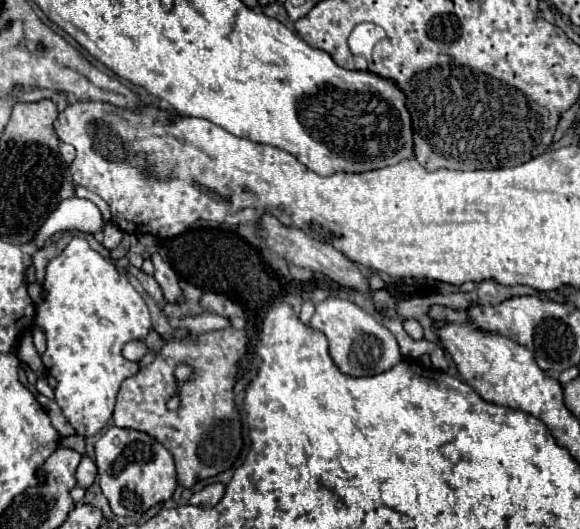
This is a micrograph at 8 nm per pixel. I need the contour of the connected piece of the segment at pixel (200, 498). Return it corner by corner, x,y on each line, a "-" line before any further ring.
220,482
210,484
210,486
202,488
200,492
196,492
196,494
190,498
190,504
200,506
200,508
212,508
212,506
216,506
216,504
222,500
224,490
226,490
226,488
224,488
224,484
220,484

